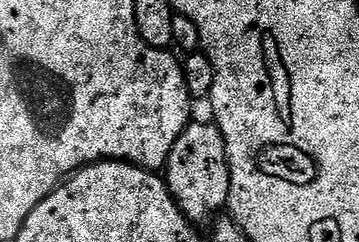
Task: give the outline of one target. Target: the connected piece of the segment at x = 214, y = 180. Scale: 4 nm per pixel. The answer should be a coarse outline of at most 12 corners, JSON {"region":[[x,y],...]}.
{"region":[[215,123],[186,126],[166,180],[193,223],[230,195],[228,152]]}

